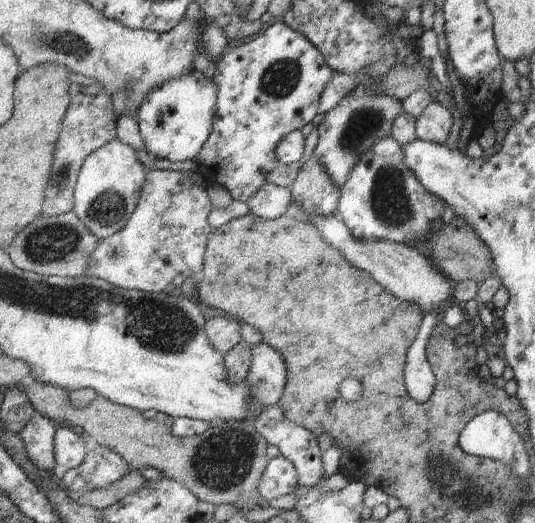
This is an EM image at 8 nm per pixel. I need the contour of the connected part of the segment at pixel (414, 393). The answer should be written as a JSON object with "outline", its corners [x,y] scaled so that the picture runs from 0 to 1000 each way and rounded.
{"outline":[[[826,597],[791,598],[778,644],[770,650],[757,679],[751,717],[766,763],[778,771],[800,767],[813,734],[813,721],[796,686],[794,667],[807,629],[819,621]]]}

